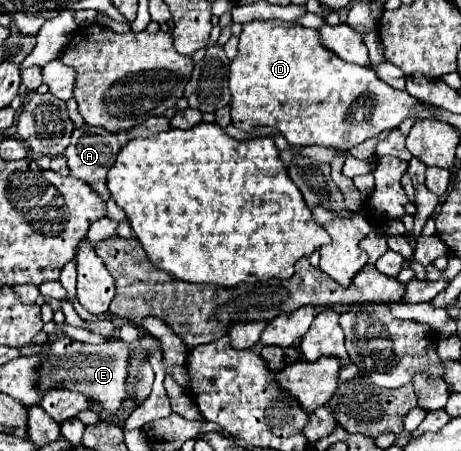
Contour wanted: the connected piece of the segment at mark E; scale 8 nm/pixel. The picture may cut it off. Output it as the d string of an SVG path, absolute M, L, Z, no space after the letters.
M57 335L47 341L47 353L39 365L37 387L47 393L49 389L69 389L83 393L89 401L99 403L103 417L117 417L123 411L123 403L129 399L125 381L129 367L129 347L121 339L111 339L101 345L87 345L67 335Z

